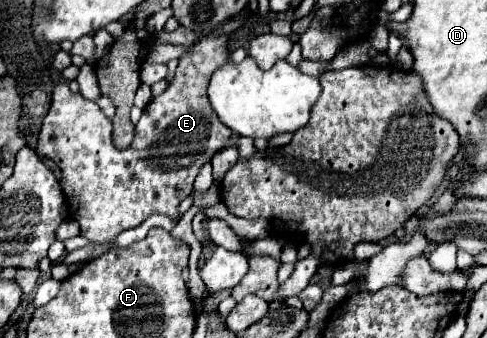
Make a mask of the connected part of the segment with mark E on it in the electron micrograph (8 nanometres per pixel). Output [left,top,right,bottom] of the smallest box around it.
[36,37,232,241]

